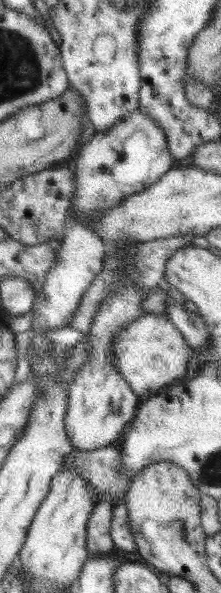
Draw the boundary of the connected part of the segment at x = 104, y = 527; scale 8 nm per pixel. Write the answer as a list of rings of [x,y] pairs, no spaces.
[[[105,500],[98,501],[86,523],[86,548],[89,556],[97,556],[114,549],[110,534],[114,504]]]

